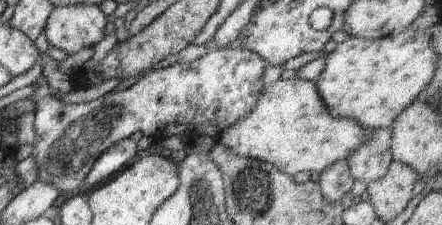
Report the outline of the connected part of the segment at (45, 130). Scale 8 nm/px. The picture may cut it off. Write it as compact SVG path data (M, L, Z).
M217 48L189 63L174 62L158 66L124 91L78 104L66 104L51 95L50 87L42 76L36 80L38 84L33 96L35 140L31 155L36 158L37 176L41 182L51 184L59 192L74 192L84 182L98 157L113 144L130 139L134 132L142 132L144 136L152 136L154 139L170 138L192 131L198 126L201 128L202 123L208 120L216 120L218 133L221 134L227 126L244 118L256 104L261 90L265 87L262 74L266 66L263 58L252 51L247 51L246 48Z

